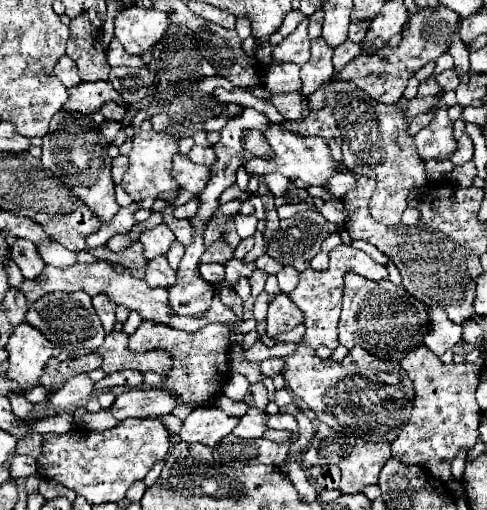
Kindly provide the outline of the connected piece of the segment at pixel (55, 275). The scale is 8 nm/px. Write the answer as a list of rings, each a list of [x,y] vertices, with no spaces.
[[[98,260],[96,264],[74,264],[72,268],[56,268],[56,266],[46,266],[42,270],[42,274],[36,278],[36,280],[24,280],[20,284],[20,290],[24,292],[26,300],[28,302],[34,302],[38,298],[42,298],[44,294],[48,292],[78,292],[78,290],[84,290],[88,296],[96,296],[96,294],[108,294],[108,298],[112,302],[116,302],[118,306],[126,306],[130,312],[138,312],[142,316],[142,320],[146,322],[152,322],[152,324],[166,324],[170,328],[178,328],[178,330],[184,330],[184,332],[196,332],[200,330],[204,324],[212,324],[212,322],[220,322],[220,324],[226,324],[226,322],[240,322],[234,312],[230,308],[226,308],[218,294],[214,294],[212,299],[212,308],[206,312],[204,318],[178,318],[178,316],[172,316],[172,312],[168,312],[168,304],[166,304],[166,288],[148,288],[144,280],[136,280],[134,276],[130,276],[128,270],[124,272],[114,272],[112,270],[112,264],[106,262],[106,260]]]

